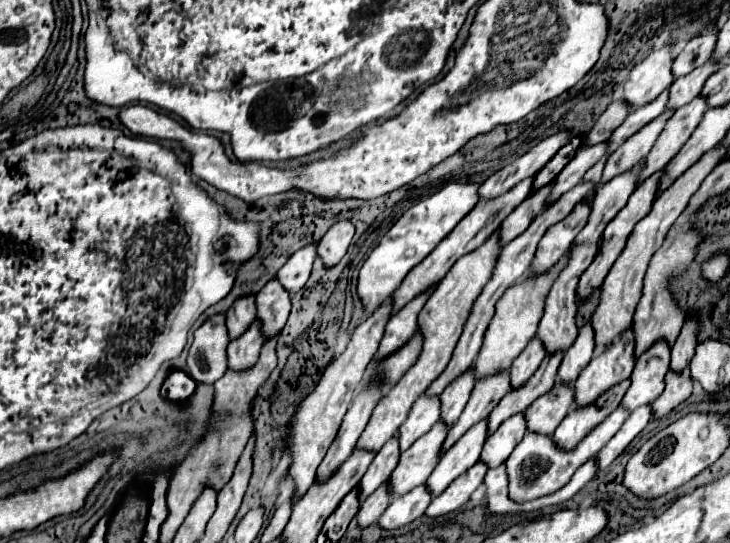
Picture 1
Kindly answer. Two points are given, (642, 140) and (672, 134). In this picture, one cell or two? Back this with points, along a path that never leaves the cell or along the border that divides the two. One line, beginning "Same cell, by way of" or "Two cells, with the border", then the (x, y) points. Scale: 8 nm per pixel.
Two cells, with the border (644, 161), (649, 151), (652, 151), (653, 145), (657, 142), (667, 121), (673, 116), (674, 110)

